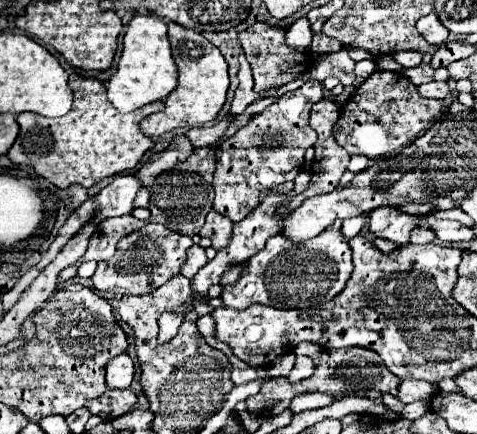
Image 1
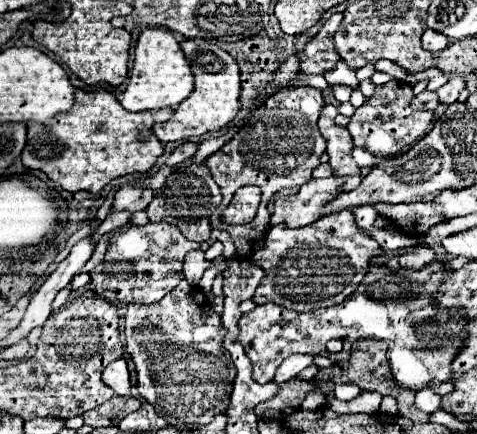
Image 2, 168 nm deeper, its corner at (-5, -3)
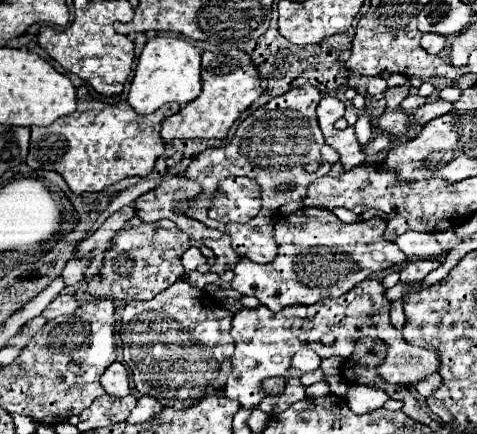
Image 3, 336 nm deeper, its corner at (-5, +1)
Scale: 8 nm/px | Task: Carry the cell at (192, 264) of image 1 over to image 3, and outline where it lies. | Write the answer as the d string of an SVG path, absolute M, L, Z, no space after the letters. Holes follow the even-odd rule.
M190 247L190 249L184 251L184 255L182 255L182 265L184 265L186 271L192 271L192 269L196 269L198 265L204 265L204 263L206 263L206 257L200 253L198 247Z

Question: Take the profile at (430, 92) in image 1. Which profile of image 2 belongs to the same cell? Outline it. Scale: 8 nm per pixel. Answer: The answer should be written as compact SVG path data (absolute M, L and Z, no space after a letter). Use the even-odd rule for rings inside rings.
M422 91L422 93L418 93L414 99L412 99L412 105L414 107L418 107L418 109L430 109L430 111L434 111L438 105L440 105L440 99L438 99L438 95L436 95L436 91Z

